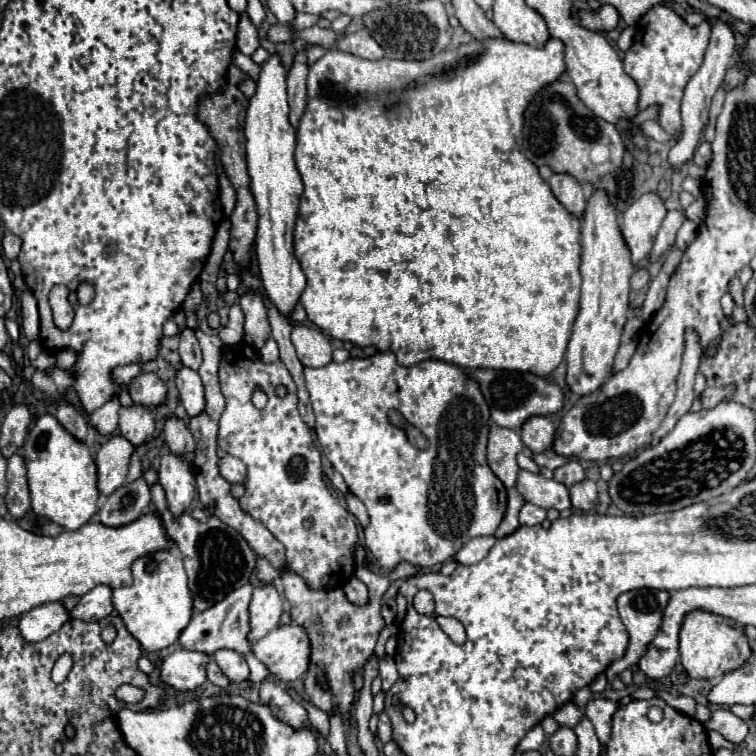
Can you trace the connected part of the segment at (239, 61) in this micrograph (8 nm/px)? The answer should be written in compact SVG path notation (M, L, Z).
M235 50L235 58L233 58L233 64L237 66L237 68L241 68L245 74L249 74L253 80L257 80L257 76L259 76L259 70L261 70L261 66L257 66L249 56L245 56L245 54L241 54L239 50Z

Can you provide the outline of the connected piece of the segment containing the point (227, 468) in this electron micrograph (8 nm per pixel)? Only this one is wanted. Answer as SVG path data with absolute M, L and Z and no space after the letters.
M225 456L219 460L219 474L231 482L231 484L243 484L245 480L245 474L247 474L247 468L241 460L237 460L235 456Z

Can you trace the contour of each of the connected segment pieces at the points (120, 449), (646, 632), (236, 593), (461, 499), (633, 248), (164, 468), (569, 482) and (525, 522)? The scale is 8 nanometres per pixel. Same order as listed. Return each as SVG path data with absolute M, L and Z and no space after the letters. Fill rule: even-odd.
M111 436L95 456L97 464L97 490L99 494L113 494L125 484L127 468L131 462L133 446L123 436Z
M631 590L631 592L625 592L617 598L617 610L619 610L619 616L621 616L621 622L625 624L627 632L629 632L629 648L625 652L625 656L621 660L615 660L605 676L609 676L609 682L613 682L623 670L631 668L633 664L639 662L639 658L645 654L647 646L651 644L651 640L655 638L655 634L659 632L659 626L661 626L661 614L665 610L665 604L669 600L669 592L665 590Z
M245 584L237 590L233 590L231 594L227 594L221 602L217 602L213 608L205 610L205 612L195 612L189 626L183 630L183 634L179 636L179 644L185 650L195 650L195 652L205 652L205 654L215 654L221 648L229 648L235 650L239 654L249 654L251 652L251 644L247 642L247 632L249 632L249 602L251 602L251 584Z
M379 352L379 354L373 354L369 358L349 358L343 364L331 362L327 366L323 366L323 368L305 368L305 384L307 384L309 396L311 396L311 404L313 404L317 440L319 440L319 444L323 448L323 454L333 464L333 468L337 472L341 472L341 476L345 478L349 490L367 506L369 524L365 526L365 546L371 550L371 554L377 558L377 562L383 568L391 570L401 560L407 560L407 562L411 562L415 566L419 564L419 568L429 568L429 566L435 566L435 564L443 564L443 562L451 560L455 556L455 552L461 548L461 544L469 542L471 538L495 534L497 526L503 520L505 508L507 508L507 492L505 492L505 486L501 484L501 480L497 480L497 476L493 476L486 459L487 434L489 434L489 406L485 404L485 398L481 396L479 384L473 378L467 376L465 368L449 364L449 362L443 362L443 360L423 360L423 362L415 364L415 366L405 368L405 366L393 364L393 354L391 352L389 354L387 352ZM389 410L399 410L407 422L417 426L427 436L427 440L429 440L427 450L417 450L415 446L409 444L405 432L389 422L389 418L387 418ZM381 496L389 496L391 502L381 504L379 502Z
M643 194L623 212L621 234L629 246L631 262L635 266L639 266L649 254L665 214L665 204L657 194Z
M175 454L161 456L159 484L165 490L169 512L175 518L181 516L195 496L195 476L191 474L191 466Z
M569 462L569 464L561 466L561 468L557 468L553 478L555 478L557 482L565 484L567 488L571 488L573 484L577 484L577 482L585 480L585 472L583 472L583 468L581 468L581 464L579 464L579 462Z
M525 502L519 512L519 522L521 522L521 526L535 526L535 524L541 524L545 520L545 516L547 516L545 508L537 508L535 504Z

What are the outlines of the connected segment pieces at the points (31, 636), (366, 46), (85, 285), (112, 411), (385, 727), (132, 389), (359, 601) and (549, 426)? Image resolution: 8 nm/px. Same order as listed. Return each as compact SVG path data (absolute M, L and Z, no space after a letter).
M61 602L41 604L19 618L19 632L27 642L41 642L49 634L57 632L69 620L69 612Z
M361 28L361 30L353 32L353 34L343 36L337 42L337 48L343 50L343 52L349 52L349 54L355 54L359 58L367 58L367 60L379 60L379 58L383 58L381 46L371 38L371 34L367 32L367 28Z
M81 282L77 286L77 300L81 304L89 304L93 300L93 286L89 282Z
M111 398L109 402L105 402L101 408L97 408L91 416L89 422L95 426L95 430L103 436L111 436L117 432L117 424L119 424L119 400Z
M385 712L379 714L379 730L377 730L377 736L383 744L387 744L391 740L391 724L389 724L389 716Z
M143 372L129 384L129 394L135 404L161 406L167 402L167 386L157 374Z
M355 576L345 584L345 596L349 598L349 602L353 602L355 606L365 606L369 602L369 592L367 592L367 586L357 580Z
M545 416L529 418L521 428L521 438L523 444L533 450L533 454L543 454L553 446L555 424Z

